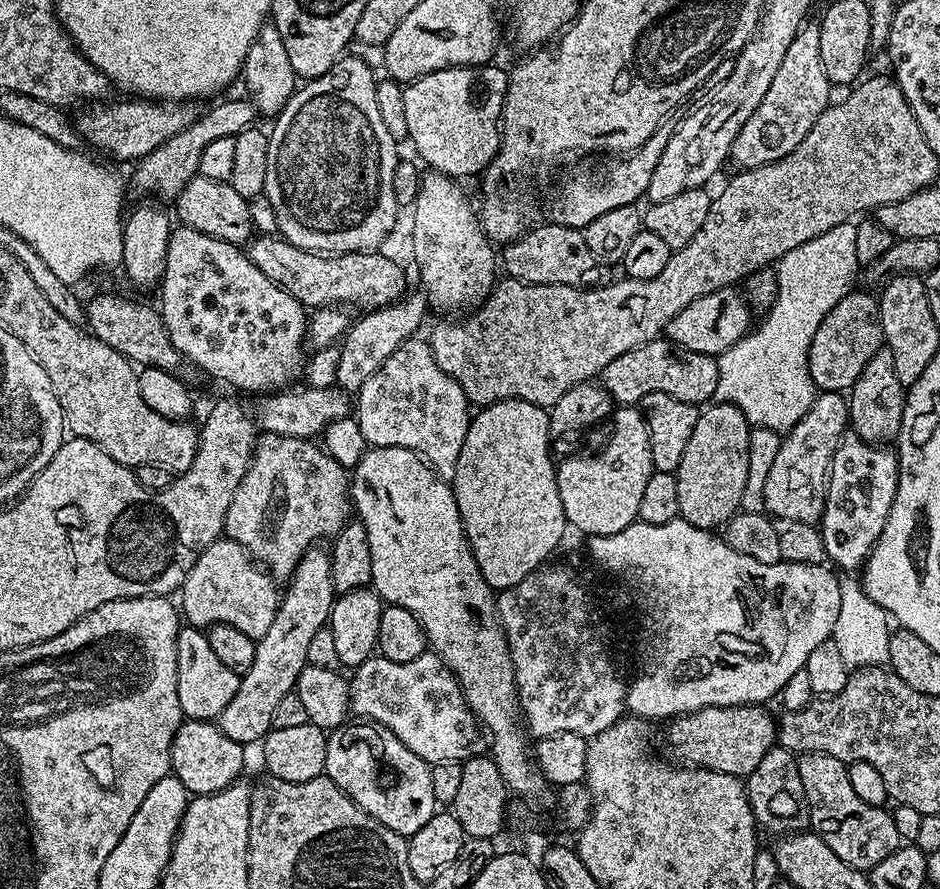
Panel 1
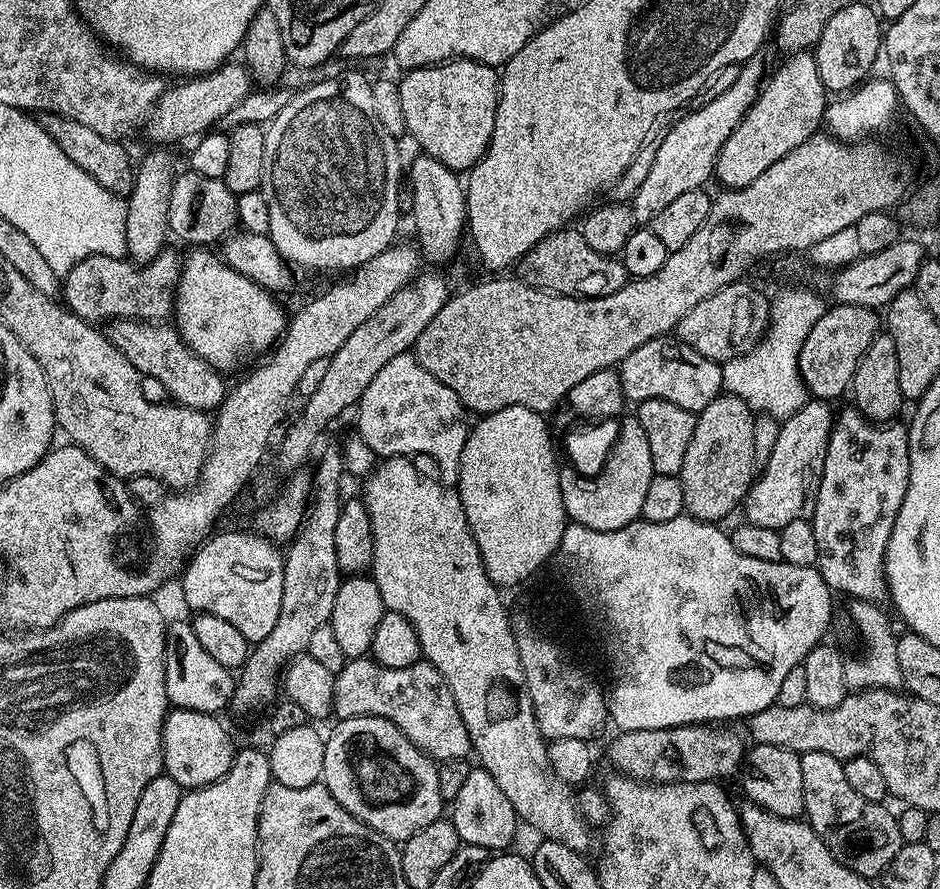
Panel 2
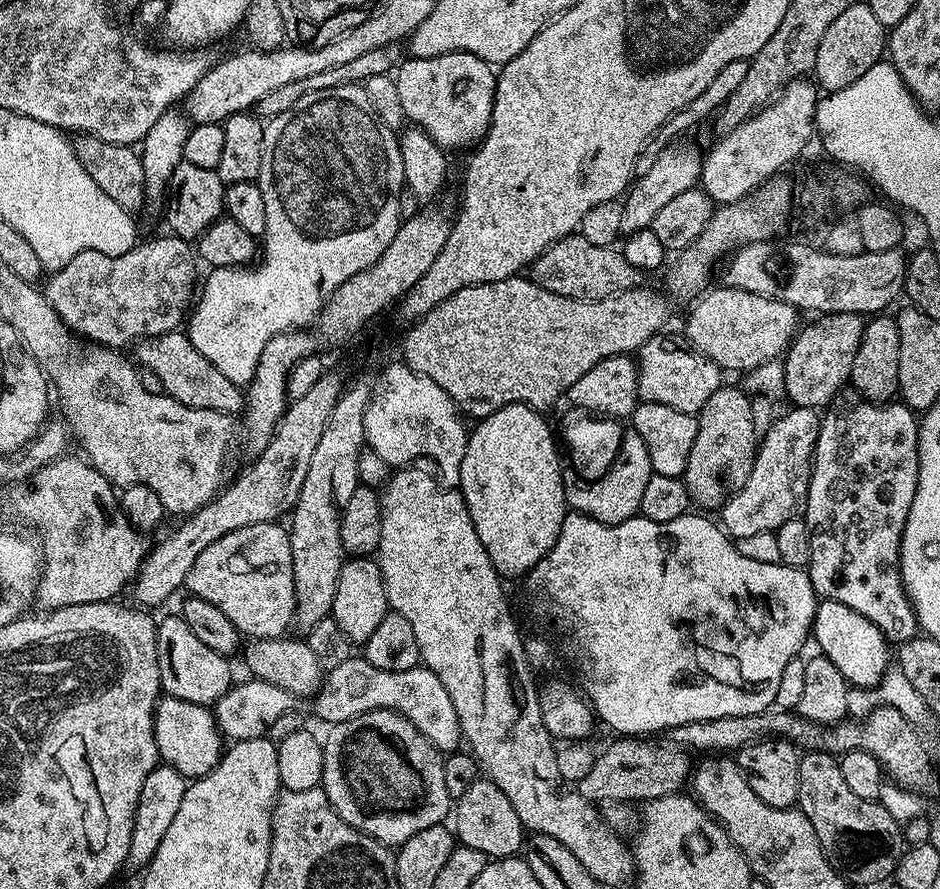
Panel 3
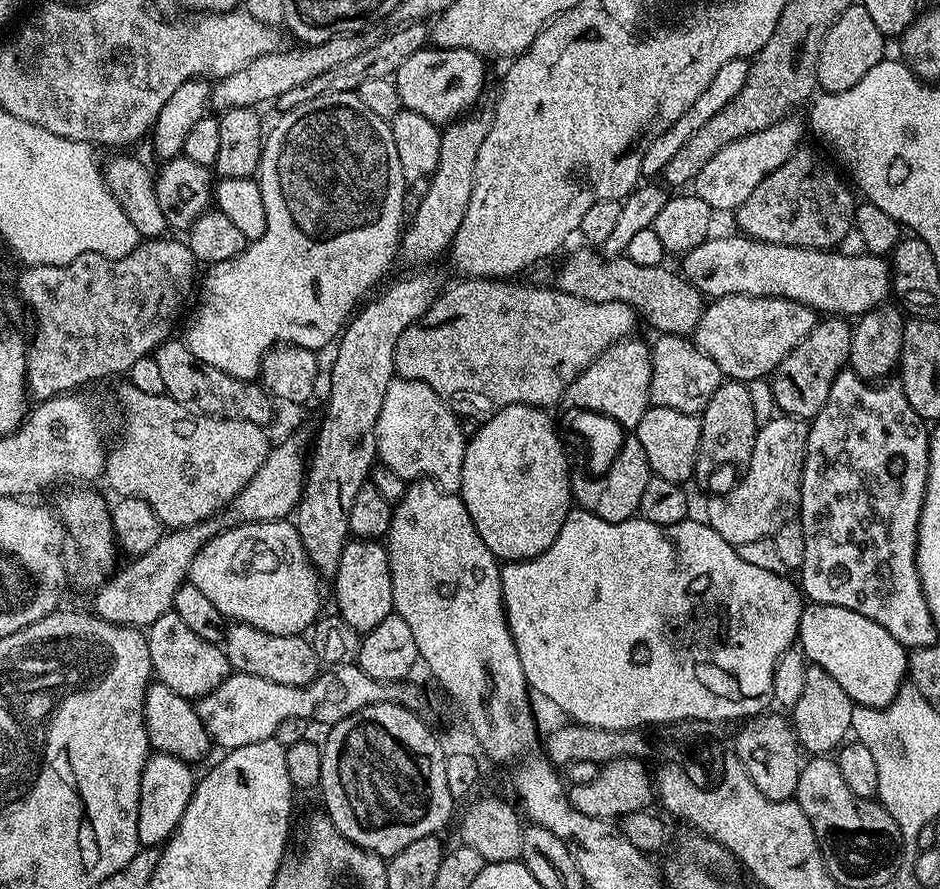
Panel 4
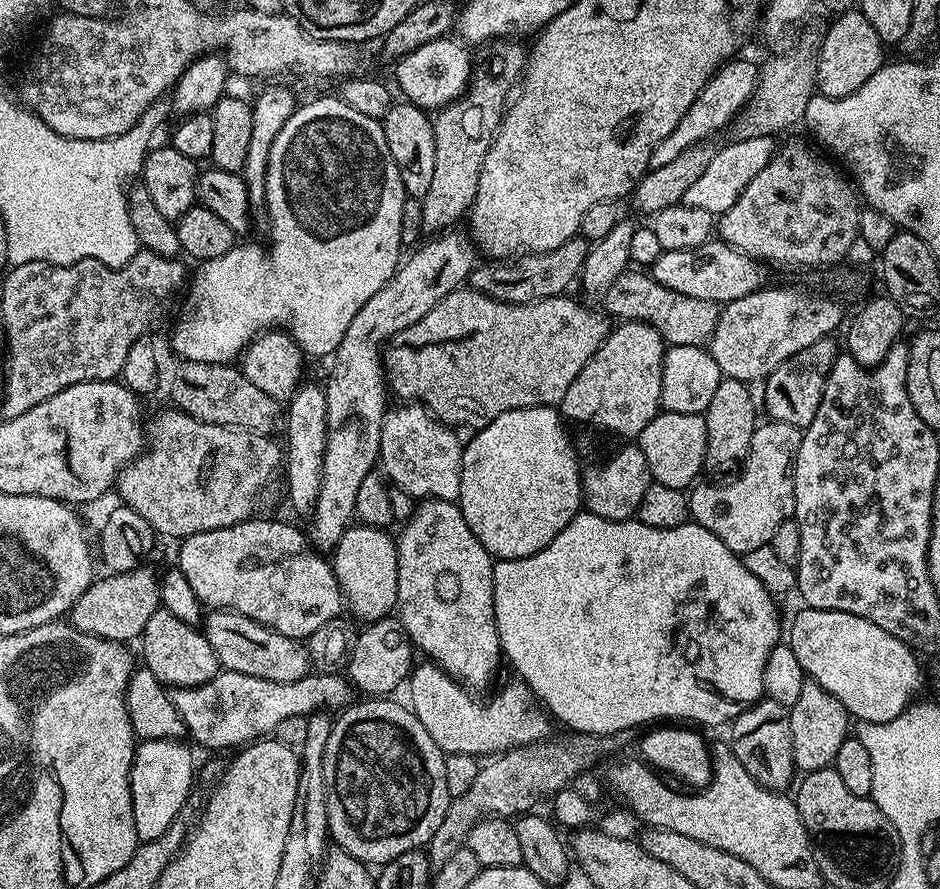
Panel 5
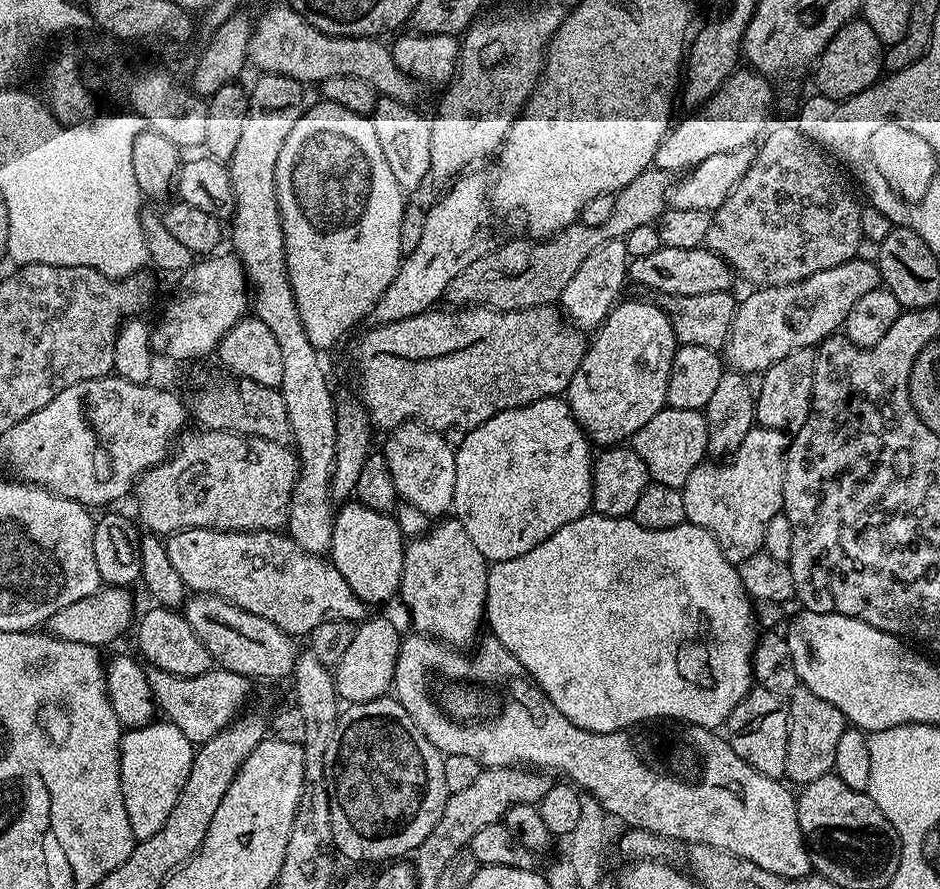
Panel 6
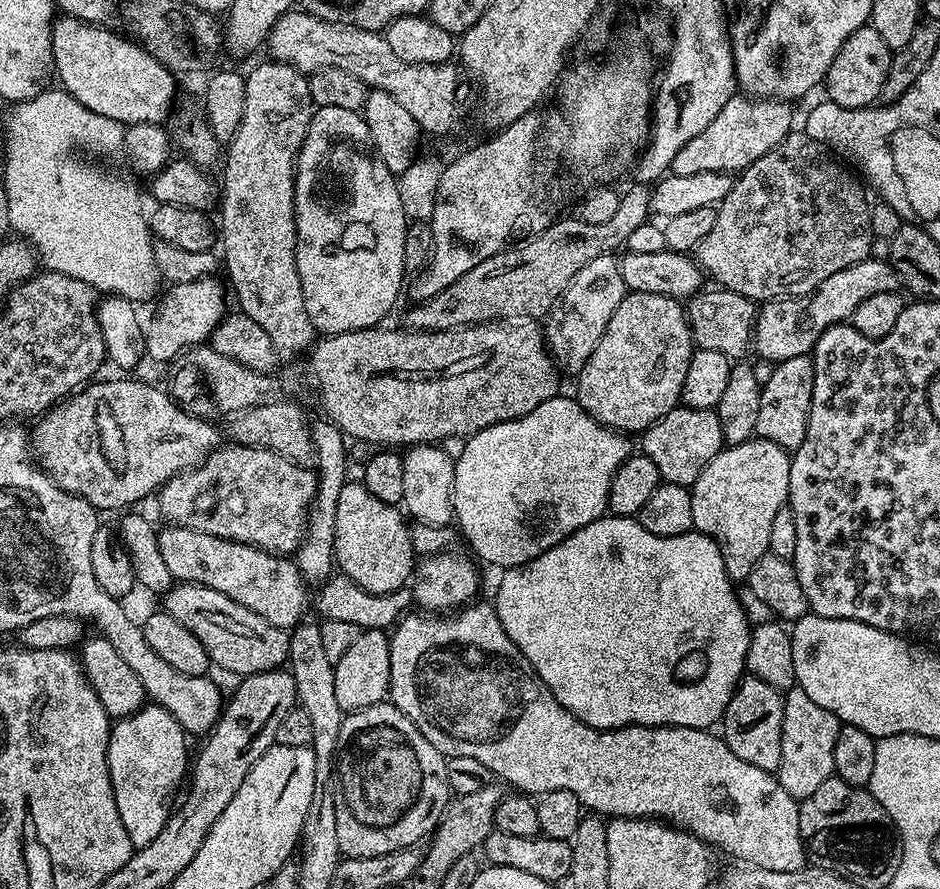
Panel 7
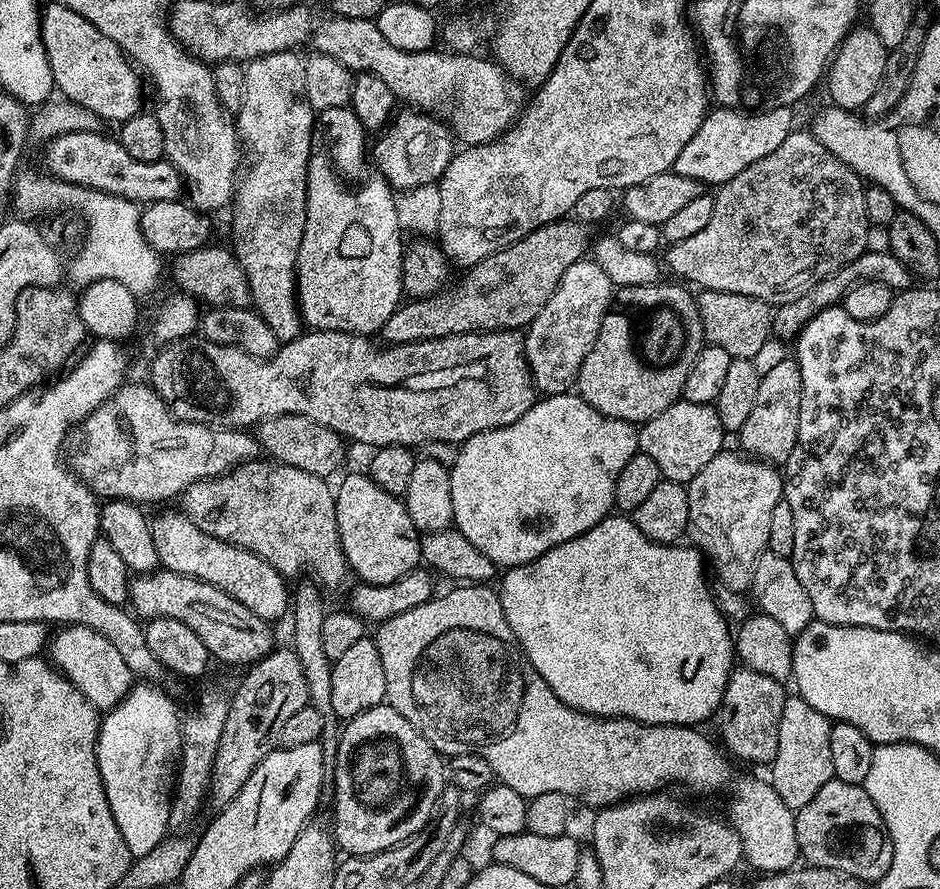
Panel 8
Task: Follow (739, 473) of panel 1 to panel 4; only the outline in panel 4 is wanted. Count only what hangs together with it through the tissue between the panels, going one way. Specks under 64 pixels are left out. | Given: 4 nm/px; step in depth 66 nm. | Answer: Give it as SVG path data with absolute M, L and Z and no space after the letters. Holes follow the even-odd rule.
M725 379L718 386L718 390L714 390L714 398L710 398L704 411L699 413L699 418L702 438L700 439L700 453L696 459L695 479L705 480L708 484L716 484L727 474L731 464L737 470L747 468L750 454L754 450L757 425L746 383Z

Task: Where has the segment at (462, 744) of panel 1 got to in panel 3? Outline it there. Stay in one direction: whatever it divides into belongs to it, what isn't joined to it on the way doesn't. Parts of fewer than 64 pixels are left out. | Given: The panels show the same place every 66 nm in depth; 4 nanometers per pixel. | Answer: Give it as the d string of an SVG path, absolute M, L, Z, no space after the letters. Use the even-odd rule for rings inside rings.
M363 658L347 660L325 675L324 684L311 704L317 718L325 720L328 726L381 708L406 717L441 754L451 754L462 744L460 719L454 710L454 702L450 702L446 686L438 682L438 674L423 666L391 672L378 670L378 666L370 666Z

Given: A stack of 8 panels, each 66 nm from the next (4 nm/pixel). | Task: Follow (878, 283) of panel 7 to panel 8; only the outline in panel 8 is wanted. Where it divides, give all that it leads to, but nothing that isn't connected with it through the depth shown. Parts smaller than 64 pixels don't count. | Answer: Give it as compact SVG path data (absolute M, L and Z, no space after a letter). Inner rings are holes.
M866 250L854 262L850 262L830 278L815 284L809 292L802 294L797 300L779 305L772 313L772 336L775 339L788 340L788 342L795 341L806 326L806 322L810 322L810 318L814 314L818 314L823 308L839 305L844 299L845 292L853 284L860 283L861 280L877 280L882 282L882 286L891 288L896 294L907 292L914 284L914 277L910 274L910 270L906 270L906 266L902 266L902 262L898 262L898 258L894 258L892 252L870 252Z

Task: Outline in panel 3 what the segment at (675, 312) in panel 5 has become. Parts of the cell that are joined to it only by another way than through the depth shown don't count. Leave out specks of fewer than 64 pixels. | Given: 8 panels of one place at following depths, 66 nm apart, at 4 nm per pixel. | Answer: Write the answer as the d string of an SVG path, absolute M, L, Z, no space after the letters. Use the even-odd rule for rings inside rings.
M573 234L555 240L533 262L530 266L530 279L533 284L554 294L562 294L575 300L601 300L637 287L641 283L642 273L630 266L630 262L626 262L623 251L615 247L594 246L594 242L586 242L584 236Z

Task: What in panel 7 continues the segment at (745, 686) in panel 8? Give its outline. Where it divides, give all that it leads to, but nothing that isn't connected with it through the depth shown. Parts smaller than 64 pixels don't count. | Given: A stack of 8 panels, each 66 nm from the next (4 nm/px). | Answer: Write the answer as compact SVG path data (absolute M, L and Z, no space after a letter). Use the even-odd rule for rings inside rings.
M745 675L736 686L736 692L724 711L722 739L742 762L758 766L758 770L775 773L782 758L782 710L784 698L781 689L770 686L758 678Z

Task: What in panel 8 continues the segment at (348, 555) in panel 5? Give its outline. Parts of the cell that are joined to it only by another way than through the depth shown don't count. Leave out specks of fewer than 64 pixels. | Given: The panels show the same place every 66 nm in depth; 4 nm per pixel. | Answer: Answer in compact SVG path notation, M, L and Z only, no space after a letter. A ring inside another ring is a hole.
M363 471L352 472L340 488L335 489L336 497L336 525L338 526L338 538L340 549L348 563L351 575L357 576L357 581L366 584L385 584L386 582L398 582L406 574L410 574L421 563L420 536L417 533L414 522L410 522L410 514L406 510L403 499L378 486Z

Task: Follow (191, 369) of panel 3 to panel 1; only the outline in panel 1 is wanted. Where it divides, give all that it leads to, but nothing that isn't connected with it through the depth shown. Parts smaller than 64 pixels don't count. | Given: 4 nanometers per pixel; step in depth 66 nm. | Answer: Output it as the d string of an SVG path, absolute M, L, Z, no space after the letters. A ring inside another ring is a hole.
M104 292L86 304L86 328L106 346L118 350L133 365L145 368L161 368L173 374L179 373L182 357L180 351L170 342L170 334L166 334L166 326L162 322L159 311L155 307L147 308L134 300L126 300L122 296L111 296Z

